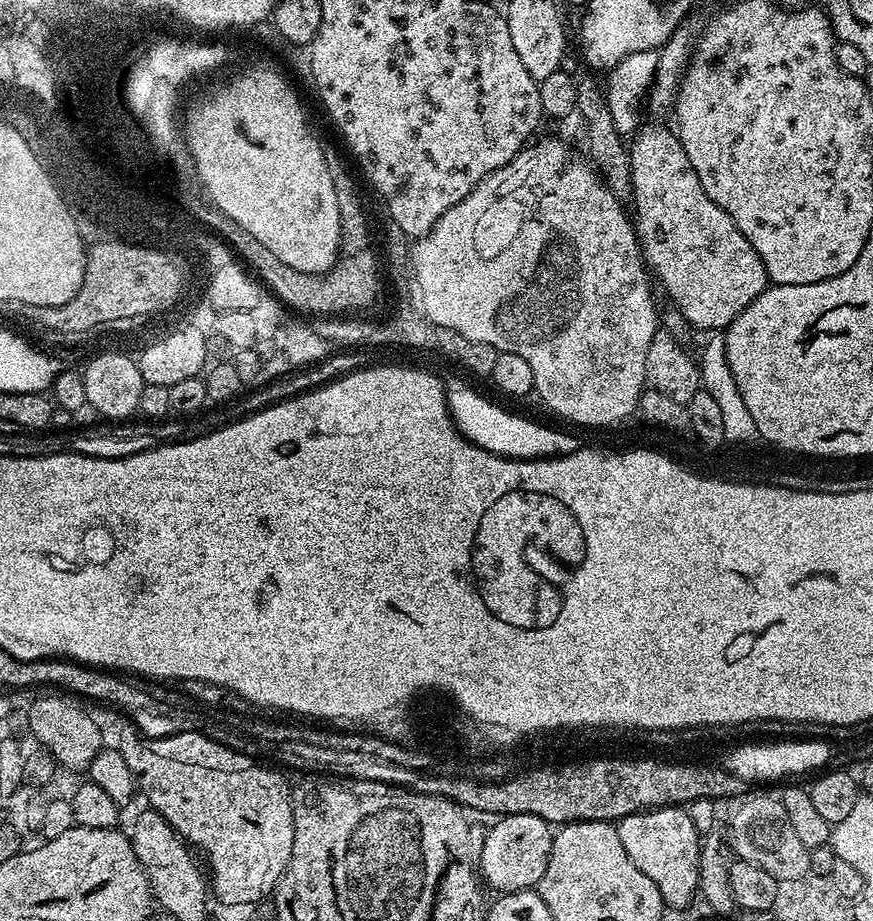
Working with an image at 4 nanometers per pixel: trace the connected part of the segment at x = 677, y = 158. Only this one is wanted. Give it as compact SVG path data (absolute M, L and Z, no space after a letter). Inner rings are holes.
M641 127L631 137L628 148L632 187L630 201L634 213L636 238L640 242L640 250L644 263L655 283L664 287L664 292L676 303L675 311L685 316L696 328L712 328L708 330L724 330L728 325L769 287L770 281L762 266L762 258L746 242L746 238L734 226L734 222L726 214L726 210L718 207L702 190L702 182L698 182L698 174L694 174L694 166L690 166L690 158L686 158L686 150L682 150L680 137L671 127Z

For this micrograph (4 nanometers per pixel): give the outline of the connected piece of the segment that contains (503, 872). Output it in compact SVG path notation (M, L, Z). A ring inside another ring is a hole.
M534 814L502 816L484 838L484 845L478 848L478 868L497 893L522 892L539 885L548 865L552 849L553 825L547 824Z

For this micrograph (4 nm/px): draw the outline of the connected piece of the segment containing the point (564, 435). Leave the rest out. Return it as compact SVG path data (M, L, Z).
M444 380L444 393L456 428L471 444L495 456L507 456L510 460L543 460L549 456L568 456L577 451L578 443L568 432L547 428L536 420L527 420L516 412L507 412L500 404L479 396L468 384L460 380Z

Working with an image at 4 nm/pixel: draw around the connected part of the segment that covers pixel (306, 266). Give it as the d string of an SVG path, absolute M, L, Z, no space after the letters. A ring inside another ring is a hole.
M268 72L248 73L217 89L192 112L189 135L200 172L223 211L231 213L248 231L254 232L258 242L277 258L282 258L286 266L303 272L328 272L336 267L341 255L337 195L323 157L324 144L312 133L304 117L305 105L296 103L293 93Z

